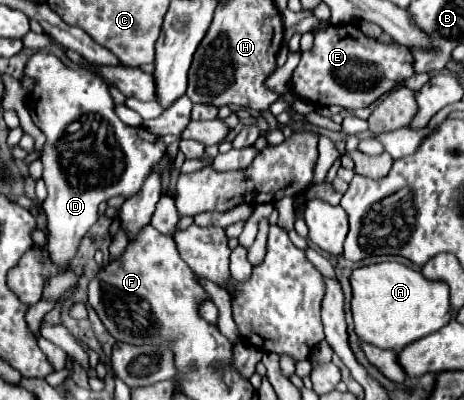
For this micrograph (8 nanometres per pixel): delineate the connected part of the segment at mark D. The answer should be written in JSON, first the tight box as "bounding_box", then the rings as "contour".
{"bounding_box":[23,49,165,269],"contour":[[[43,49],[31,55],[23,69],[23,75],[35,81],[35,87],[27,97],[27,111],[33,123],[47,137],[41,155],[43,181],[49,193],[43,203],[43,211],[47,215],[47,251],[55,267],[67,269],[71,265],[71,259],[77,255],[81,239],[97,221],[99,203],[117,195],[125,199],[137,195],[147,177],[153,173],[155,165],[165,155],[165,143],[143,127],[135,129],[125,125],[113,111],[113,99],[107,91],[107,83],[83,67],[71,69],[59,57]]]}

